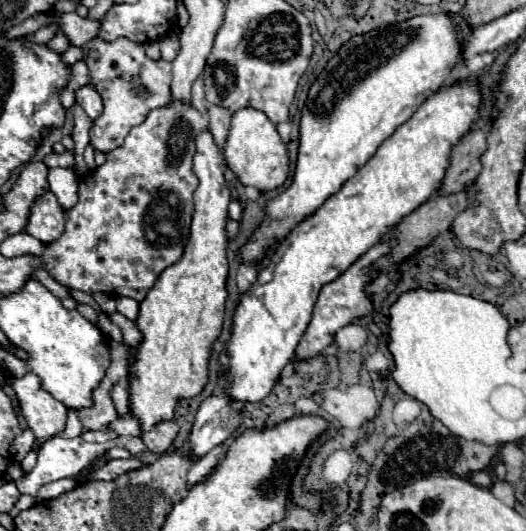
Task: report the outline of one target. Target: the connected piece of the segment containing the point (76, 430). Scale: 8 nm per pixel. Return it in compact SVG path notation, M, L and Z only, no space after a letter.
M70 410L68 412L70 416L68 416L68 424L66 424L66 428L58 434L58 436L66 436L66 438L76 438L76 436L80 436L82 434L82 424L80 424L80 420L78 420L78 414L74 412L74 410Z

